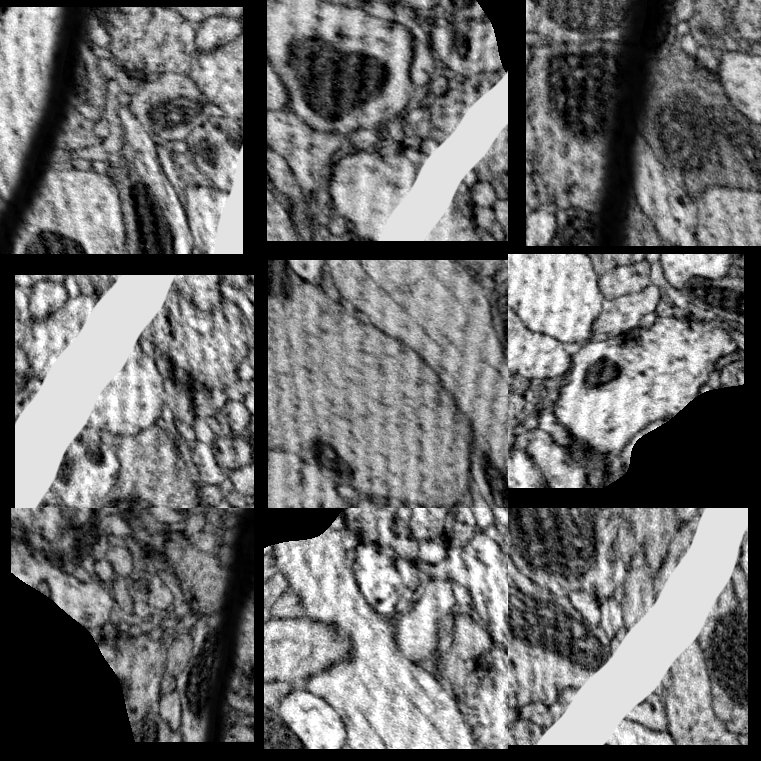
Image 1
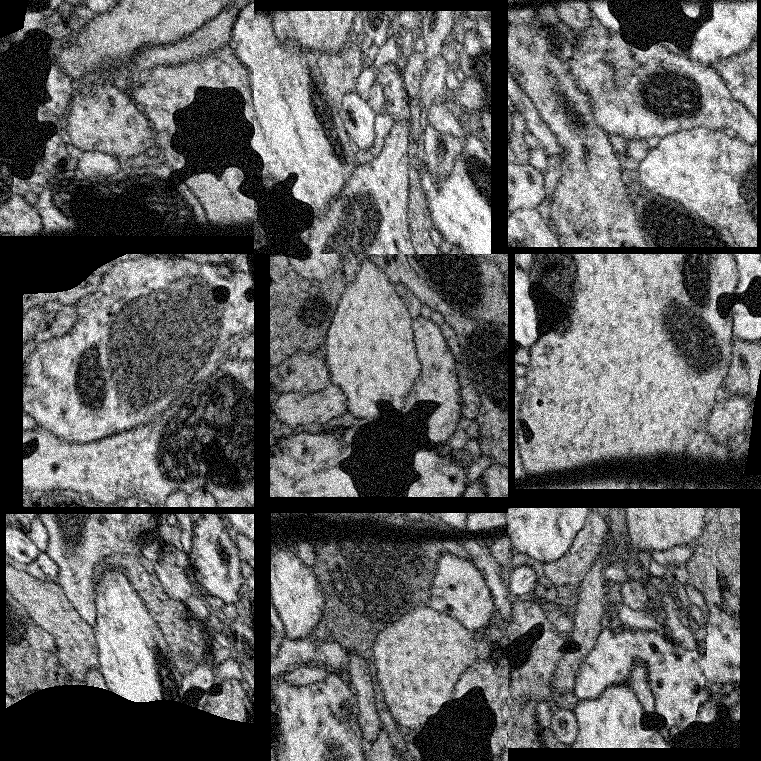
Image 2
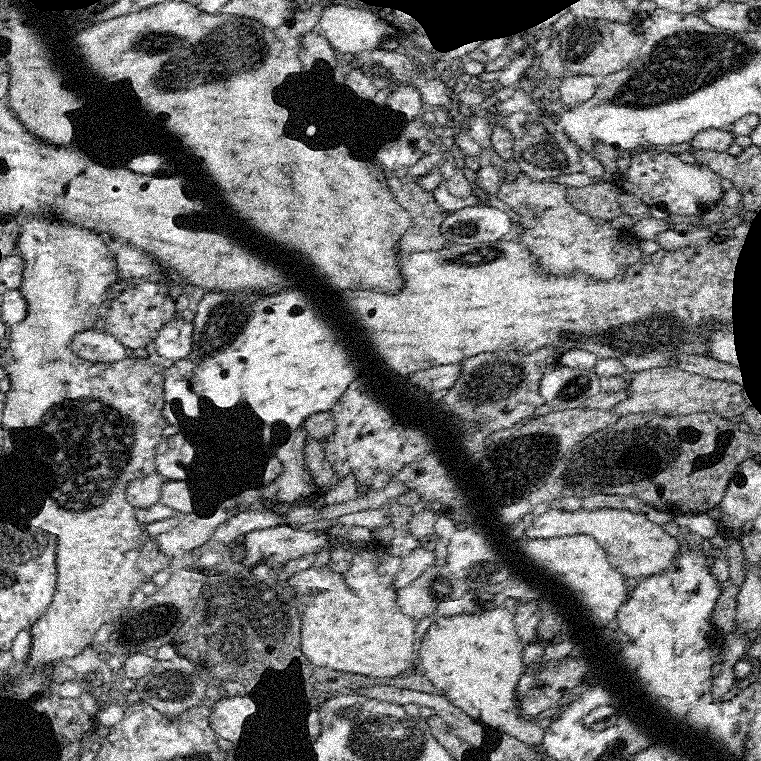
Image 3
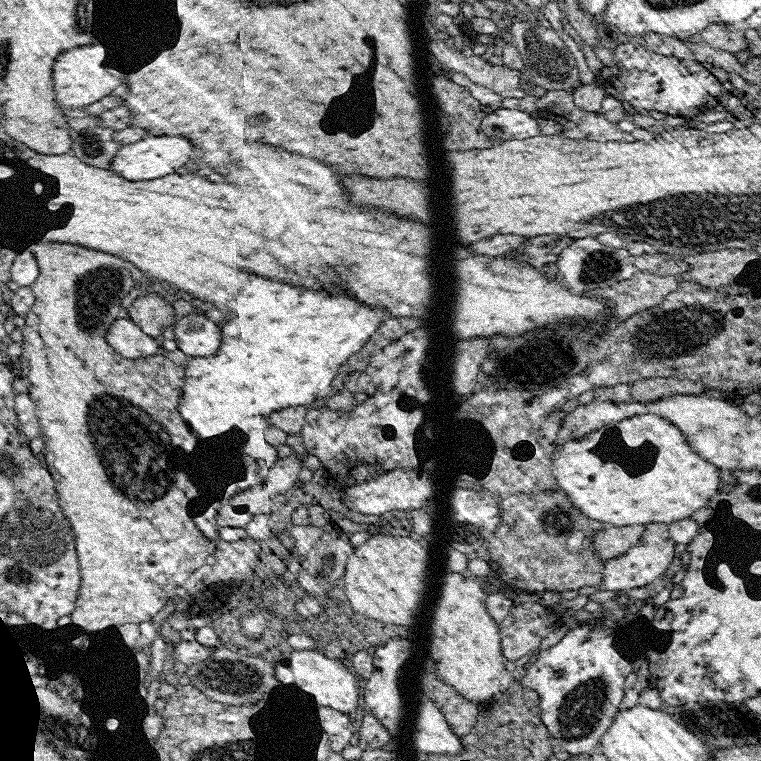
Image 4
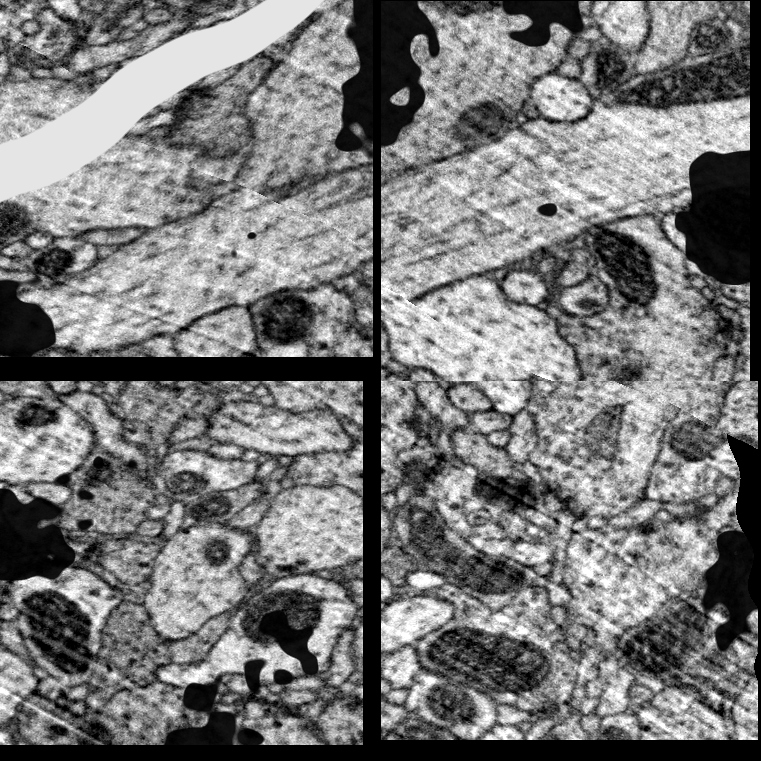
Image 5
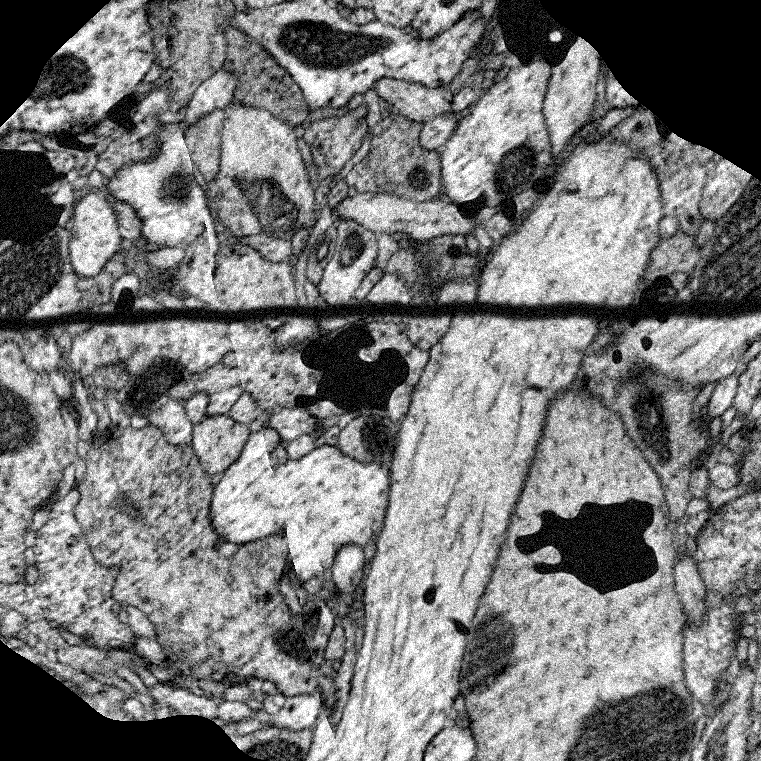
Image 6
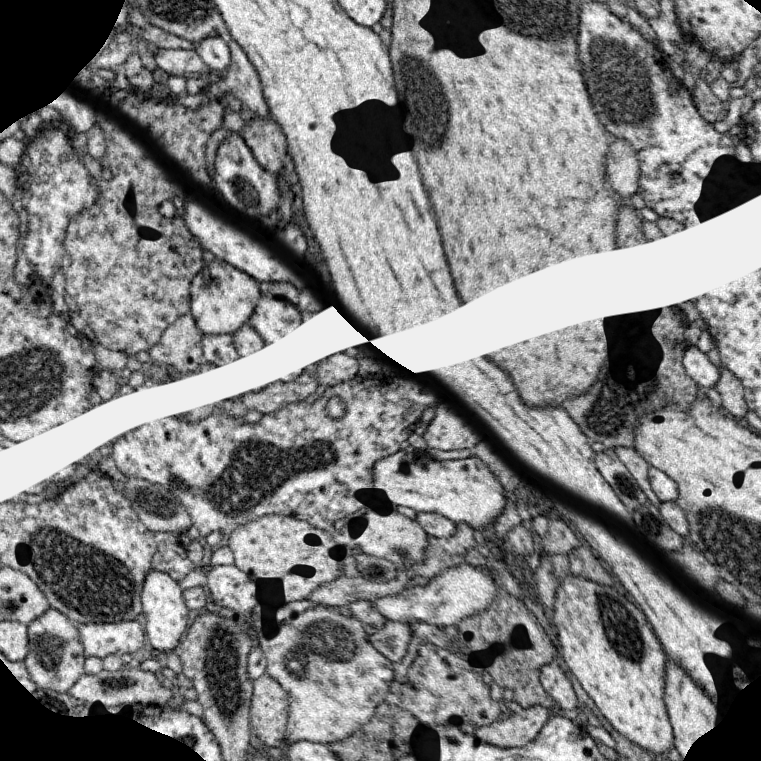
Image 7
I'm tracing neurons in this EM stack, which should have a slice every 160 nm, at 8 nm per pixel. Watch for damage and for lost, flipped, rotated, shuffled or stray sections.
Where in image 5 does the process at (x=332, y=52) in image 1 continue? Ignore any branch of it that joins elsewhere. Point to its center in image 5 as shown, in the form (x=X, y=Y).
(x=433, y=700)

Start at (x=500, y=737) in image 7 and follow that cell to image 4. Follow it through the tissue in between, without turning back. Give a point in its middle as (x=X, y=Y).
(x=647, y=561)

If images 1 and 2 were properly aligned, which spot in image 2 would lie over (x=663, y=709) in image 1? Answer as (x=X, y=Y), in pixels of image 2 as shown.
(x=60, y=585)

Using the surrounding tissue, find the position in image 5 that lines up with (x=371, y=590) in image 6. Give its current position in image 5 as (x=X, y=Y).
(x=505, y=261)

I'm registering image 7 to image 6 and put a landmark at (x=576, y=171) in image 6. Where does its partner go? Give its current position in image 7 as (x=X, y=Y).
(x=656, y=597)

